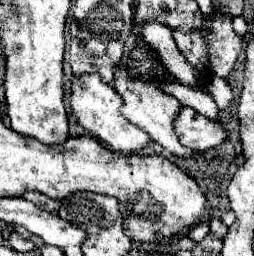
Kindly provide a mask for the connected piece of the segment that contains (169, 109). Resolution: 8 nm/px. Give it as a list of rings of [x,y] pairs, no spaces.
[[[117,67],[113,87],[117,89],[117,93],[119,93],[119,95],[123,97],[123,101],[125,101],[125,105],[121,107],[121,113],[123,113],[131,123],[135,123],[135,125],[141,127],[145,133],[149,133],[149,137],[151,137],[155,143],[159,143],[161,147],[169,149],[169,151],[171,151],[173,155],[177,155],[177,157],[197,157],[197,155],[199,155],[199,153],[193,153],[191,149],[187,149],[187,147],[183,147],[183,145],[179,143],[179,137],[177,137],[173,125],[175,125],[175,119],[179,117],[181,103],[179,103],[175,97],[163,93],[161,89],[157,89],[157,87],[153,87],[153,85],[131,81],[131,79],[125,75],[125,69],[123,69],[123,67]]]

